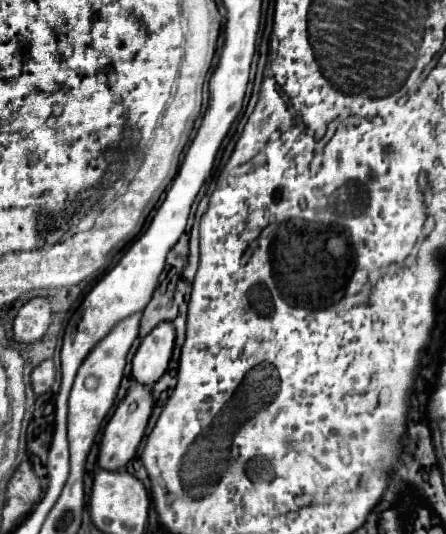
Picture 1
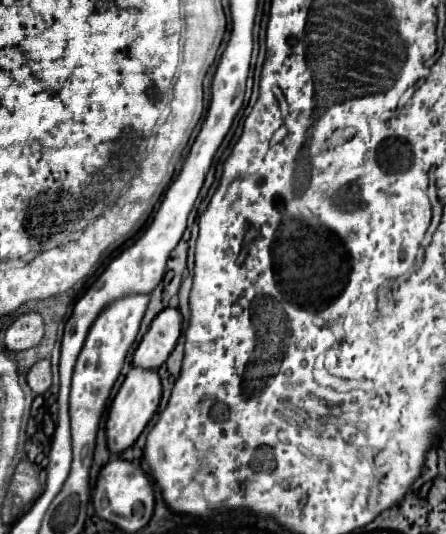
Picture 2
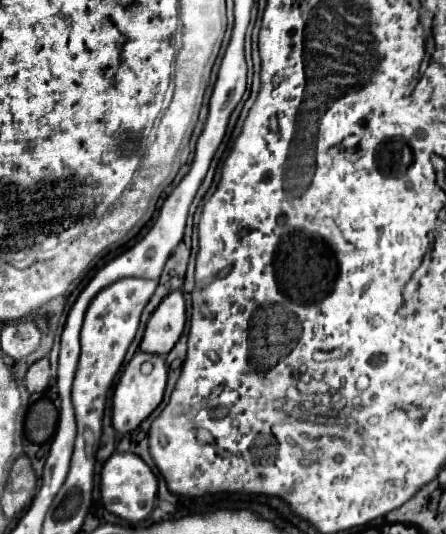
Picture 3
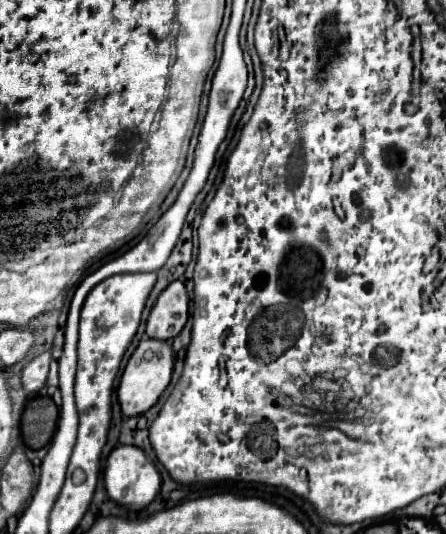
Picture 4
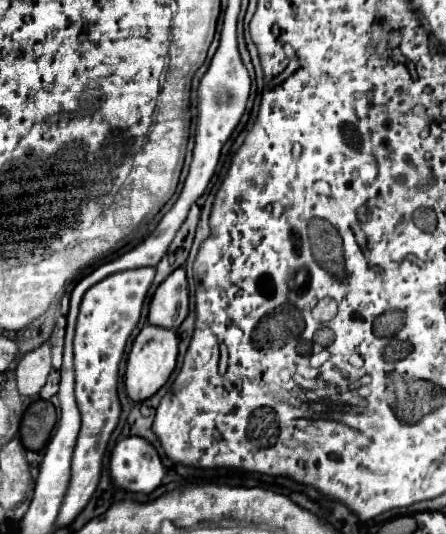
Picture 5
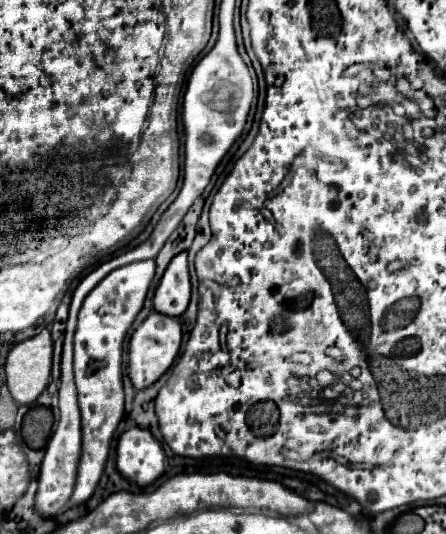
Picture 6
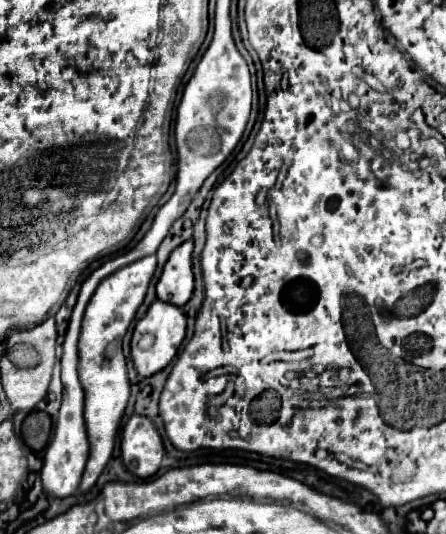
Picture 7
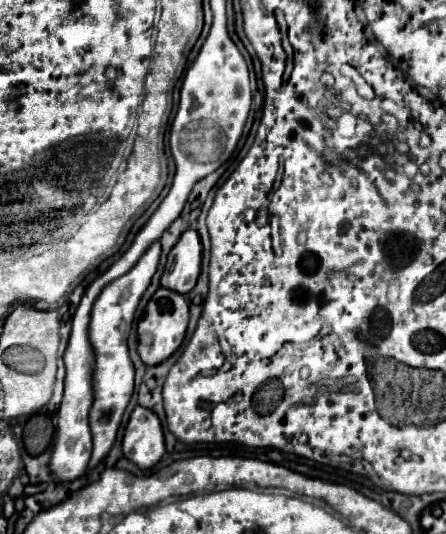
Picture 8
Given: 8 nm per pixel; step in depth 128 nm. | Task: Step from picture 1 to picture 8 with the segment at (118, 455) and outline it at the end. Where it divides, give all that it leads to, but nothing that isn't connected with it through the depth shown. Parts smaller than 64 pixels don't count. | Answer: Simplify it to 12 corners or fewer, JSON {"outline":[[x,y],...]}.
{"outline":[[158,288],[138,332],[144,364],[160,364],[182,344],[186,296]]}

